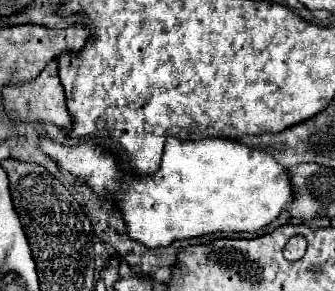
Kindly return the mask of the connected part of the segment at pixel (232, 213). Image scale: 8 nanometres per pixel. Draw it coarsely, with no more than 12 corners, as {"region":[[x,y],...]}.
{"region":[[170,136],[152,176],[94,142],[38,148],[146,248],[258,232],[292,202],[270,154]]}

